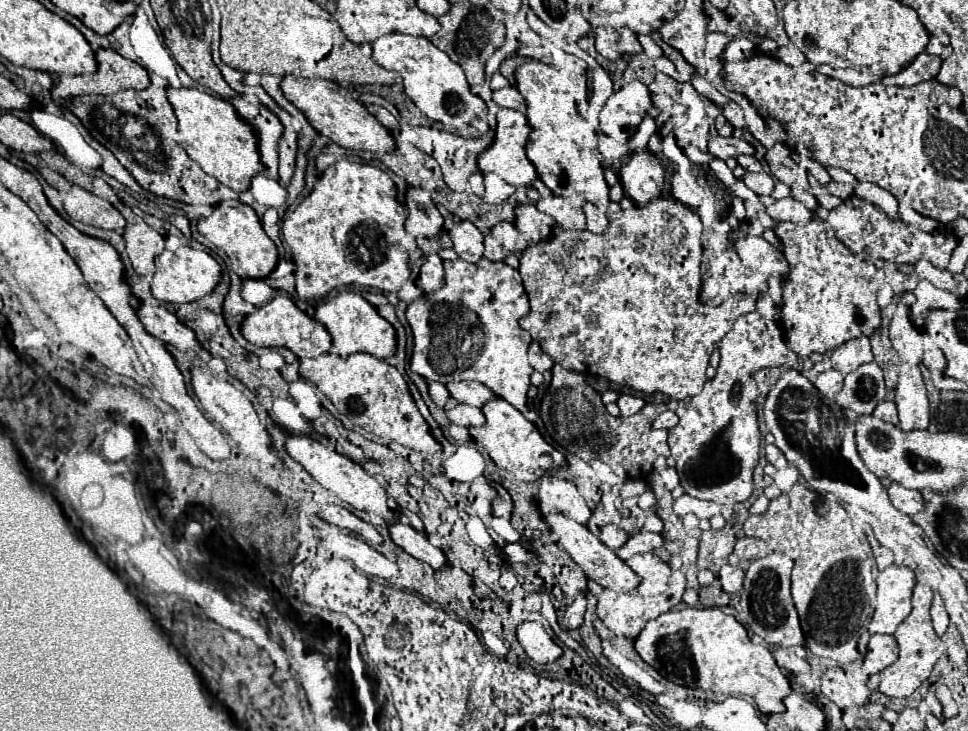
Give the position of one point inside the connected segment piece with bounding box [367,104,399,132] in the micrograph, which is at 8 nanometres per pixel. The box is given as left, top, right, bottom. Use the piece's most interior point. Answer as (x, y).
(385, 118)

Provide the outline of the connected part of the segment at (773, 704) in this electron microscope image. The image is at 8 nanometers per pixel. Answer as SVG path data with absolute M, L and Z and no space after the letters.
M681 606L667 610L633 638L635 652L669 682L713 694L747 694L763 714L783 712L783 698L791 692L789 678L775 664L767 646L751 644L747 630L717 606Z

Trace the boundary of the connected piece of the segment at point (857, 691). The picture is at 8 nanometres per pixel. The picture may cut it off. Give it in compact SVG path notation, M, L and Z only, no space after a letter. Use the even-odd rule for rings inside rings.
M841 666L827 668L821 676L821 694L839 708L865 704L871 696L871 688L855 674Z

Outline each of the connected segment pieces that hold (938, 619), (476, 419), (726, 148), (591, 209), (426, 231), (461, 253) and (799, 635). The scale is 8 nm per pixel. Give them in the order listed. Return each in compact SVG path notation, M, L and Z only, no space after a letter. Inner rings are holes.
M939 594L933 596L933 604L931 604L931 620L933 620L933 628L939 636L943 636L943 632L949 628L951 620L949 620L949 614L945 612L945 606L943 606L943 600Z
M455 404L451 410L447 410L447 420L451 424L461 424L465 428L481 426L485 422L485 418L481 414L481 408L467 406L467 404Z
M713 136L707 142L707 152L719 160L727 158L737 158L741 154L753 154L753 146L745 142L743 138L733 138L733 136Z
M585 204L583 212L587 216L587 230L589 232L599 234L599 232L603 232L607 228L607 216L605 216L605 212L601 208L597 208L593 204Z
M407 194L403 196L403 204L407 210L407 222L405 222L405 230L421 240L421 238L431 238L435 234L441 232L443 228L443 216L439 214L439 210L433 210L433 204L421 204L417 200L411 202L411 198L407 198Z
M461 220L451 230L453 248L459 258L467 262L479 262L481 260L481 246L483 246L483 232L469 220Z
M769 552L767 556L757 558L749 564L749 568L745 570L745 584L739 592L741 620L749 626L753 634L767 640L773 648L793 648L803 644L803 630L795 604L791 600L791 570L791 558L777 552Z

